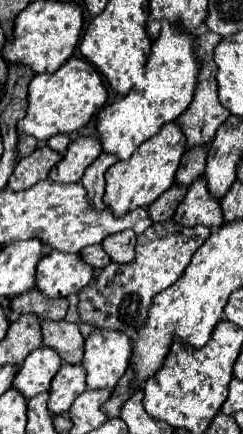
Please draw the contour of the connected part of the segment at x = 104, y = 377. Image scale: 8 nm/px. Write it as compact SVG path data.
M96 330L84 342L84 360L86 386L90 390L114 388L116 382L130 366L132 340L114 330Z

